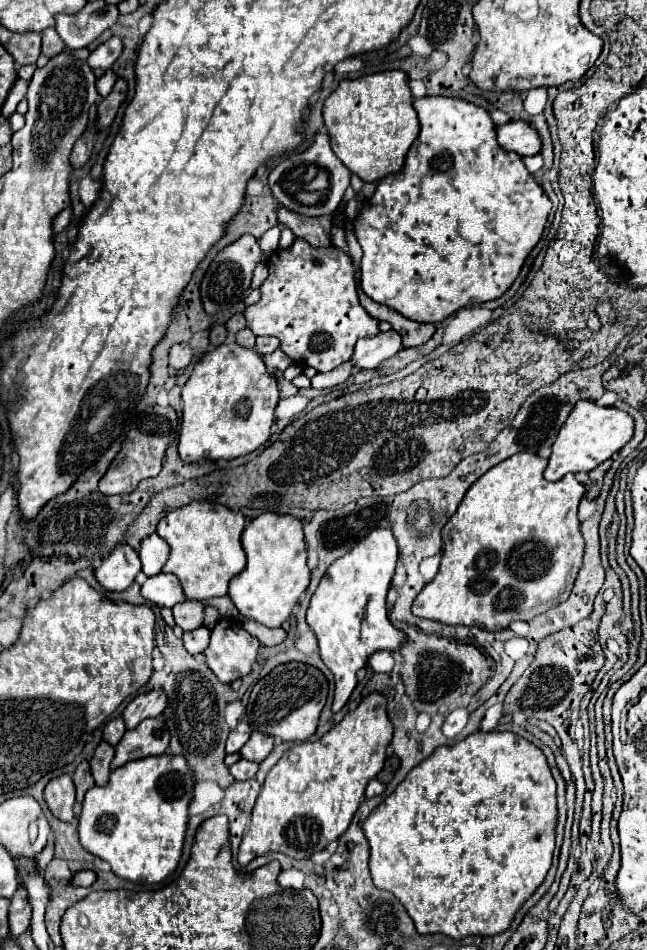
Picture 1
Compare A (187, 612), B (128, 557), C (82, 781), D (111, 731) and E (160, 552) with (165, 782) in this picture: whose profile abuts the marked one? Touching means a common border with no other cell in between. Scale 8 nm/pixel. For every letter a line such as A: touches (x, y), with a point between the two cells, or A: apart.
A: apart
B: apart
C: touches (87, 793)
D: apart
E: apart

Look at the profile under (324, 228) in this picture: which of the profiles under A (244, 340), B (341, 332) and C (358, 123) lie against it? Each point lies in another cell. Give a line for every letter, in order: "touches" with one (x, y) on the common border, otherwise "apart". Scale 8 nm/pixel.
A: apart
B: touches (311, 244)
C: apart

